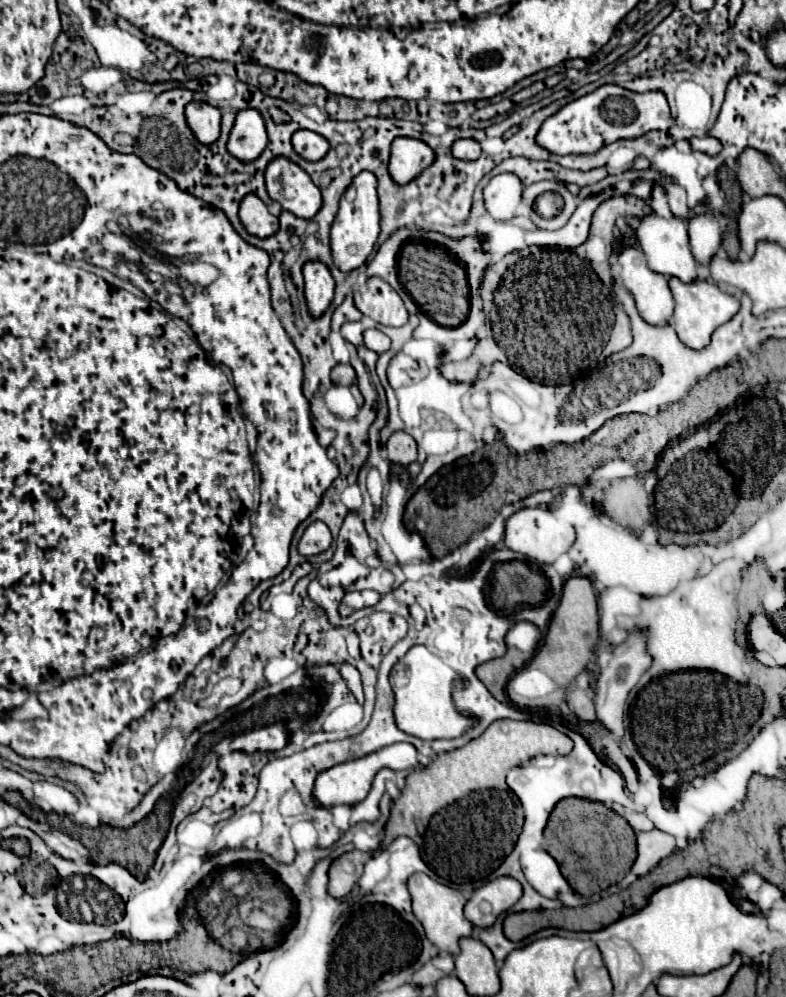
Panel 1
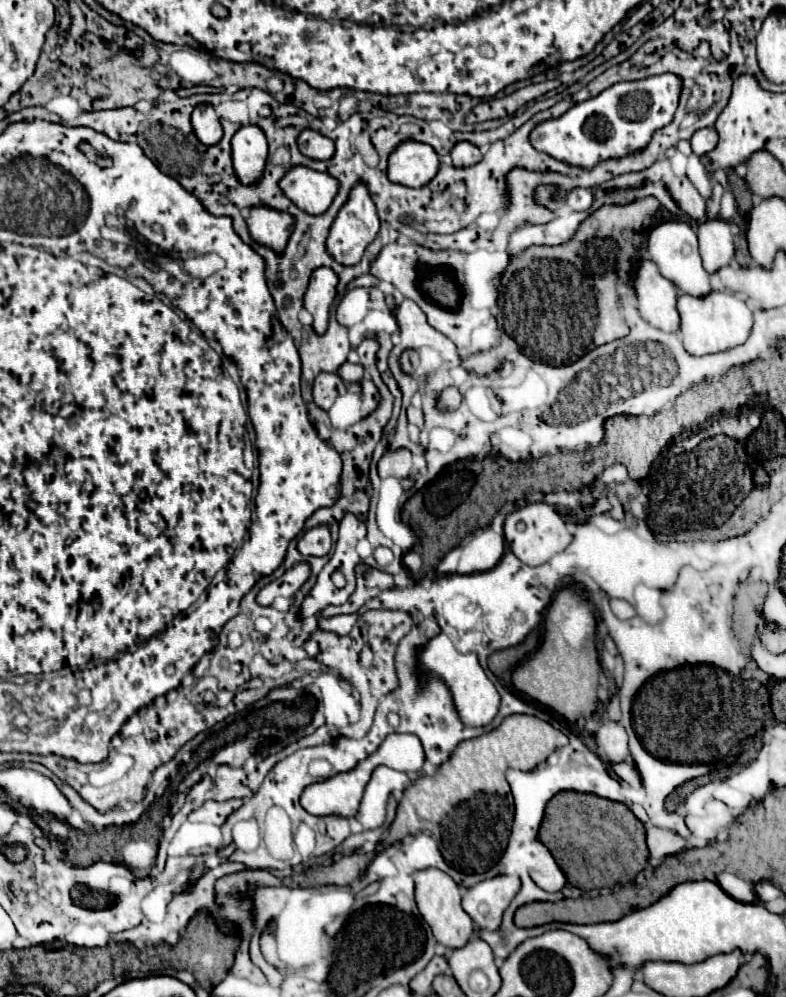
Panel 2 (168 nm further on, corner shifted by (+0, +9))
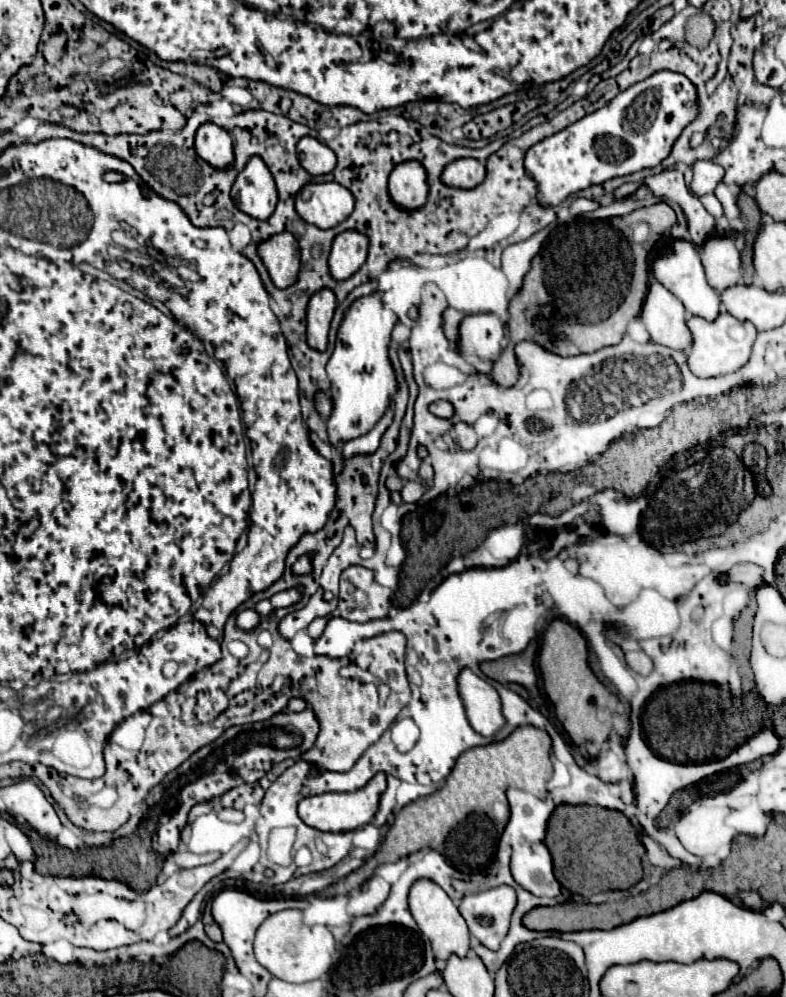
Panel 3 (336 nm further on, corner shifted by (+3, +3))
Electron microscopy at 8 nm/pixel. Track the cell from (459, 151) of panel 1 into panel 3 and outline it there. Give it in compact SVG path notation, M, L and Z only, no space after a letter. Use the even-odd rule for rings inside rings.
M457 159L443 169L441 181L453 189L473 189L485 179L485 165L477 159Z

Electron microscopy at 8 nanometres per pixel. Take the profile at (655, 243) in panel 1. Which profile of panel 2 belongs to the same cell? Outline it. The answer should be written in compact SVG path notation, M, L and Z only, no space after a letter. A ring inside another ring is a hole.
M664 221L656 225L648 235L648 259L654 261L660 267L660 273L670 279L682 293L688 295L706 295L710 293L708 273L702 267L700 255L698 255L698 241L696 231L690 223L684 221Z

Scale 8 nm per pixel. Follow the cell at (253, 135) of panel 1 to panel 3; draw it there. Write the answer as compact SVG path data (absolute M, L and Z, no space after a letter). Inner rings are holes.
M253 157L237 175L231 189L231 199L243 213L253 219L265 221L265 217L273 215L277 205L277 187L273 175L259 157Z

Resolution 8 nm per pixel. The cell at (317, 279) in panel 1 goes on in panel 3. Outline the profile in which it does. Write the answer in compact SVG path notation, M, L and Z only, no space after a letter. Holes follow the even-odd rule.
M331 289L315 293L307 307L307 343L311 349L325 351L329 343L329 327L337 307L337 299Z

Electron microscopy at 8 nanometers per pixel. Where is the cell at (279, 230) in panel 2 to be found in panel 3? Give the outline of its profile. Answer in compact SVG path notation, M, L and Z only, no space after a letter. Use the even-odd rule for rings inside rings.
M279 233L259 245L259 257L263 259L273 283L279 289L287 289L297 281L299 273L299 245L291 233Z

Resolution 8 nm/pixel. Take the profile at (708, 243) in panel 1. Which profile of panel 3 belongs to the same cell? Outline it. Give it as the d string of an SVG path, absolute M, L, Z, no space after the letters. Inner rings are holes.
M711 237L699 247L709 285L725 291L741 283L741 255L731 237Z

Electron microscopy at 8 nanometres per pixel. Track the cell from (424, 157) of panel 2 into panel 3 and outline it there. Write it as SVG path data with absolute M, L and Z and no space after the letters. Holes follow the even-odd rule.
M407 161L389 175L389 197L399 209L419 209L427 201L427 173L421 163Z

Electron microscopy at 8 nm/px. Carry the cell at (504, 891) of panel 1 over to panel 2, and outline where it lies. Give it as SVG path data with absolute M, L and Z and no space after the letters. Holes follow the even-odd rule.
M498 875L476 883L462 897L462 909L482 927L494 931L500 927L502 913L518 893L520 883L514 875Z

